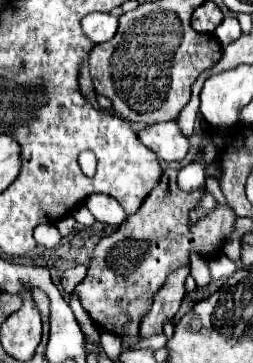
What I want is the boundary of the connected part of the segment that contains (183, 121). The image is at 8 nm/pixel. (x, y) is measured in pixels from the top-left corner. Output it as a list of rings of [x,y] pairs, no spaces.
[[[204,71],[204,73],[200,75],[200,79],[198,79],[198,81],[194,83],[194,87],[192,87],[192,97],[190,97],[188,105],[184,107],[184,111],[182,111],[180,117],[176,119],[176,123],[180,125],[180,131],[182,131],[186,137],[192,135],[194,119],[196,119],[196,113],[198,113],[198,95],[200,95],[200,89],[202,89],[202,85],[204,85],[204,81],[206,81],[208,77],[210,77],[208,71]]]

